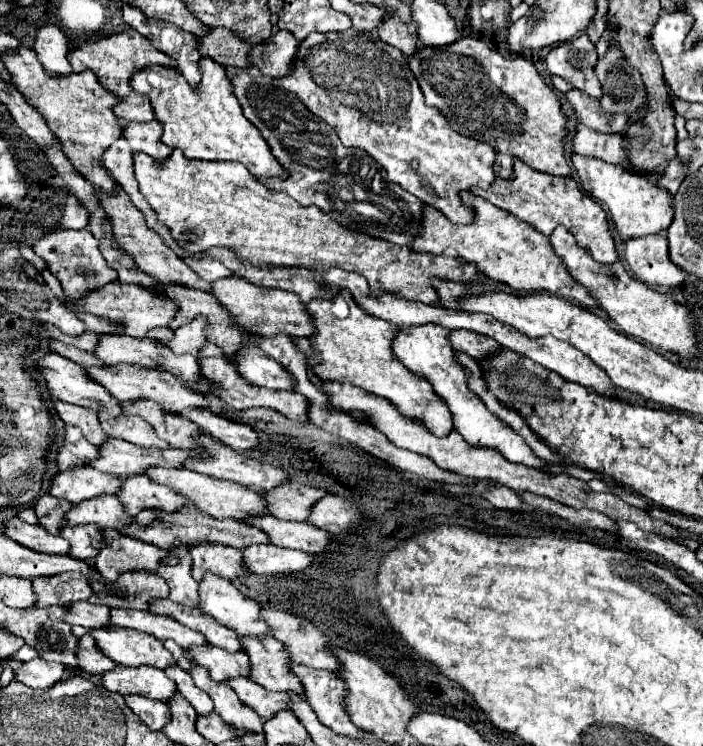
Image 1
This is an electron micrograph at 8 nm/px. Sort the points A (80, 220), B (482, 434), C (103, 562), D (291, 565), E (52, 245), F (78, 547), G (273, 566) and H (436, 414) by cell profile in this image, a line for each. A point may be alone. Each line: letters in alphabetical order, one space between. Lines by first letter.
A
B
C
D G
E
F
H

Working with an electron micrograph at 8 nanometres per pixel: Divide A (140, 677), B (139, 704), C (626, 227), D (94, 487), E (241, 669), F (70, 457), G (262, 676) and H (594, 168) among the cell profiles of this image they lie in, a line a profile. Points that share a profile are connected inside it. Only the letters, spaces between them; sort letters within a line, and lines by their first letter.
A
B
C H
D
E
F
G

